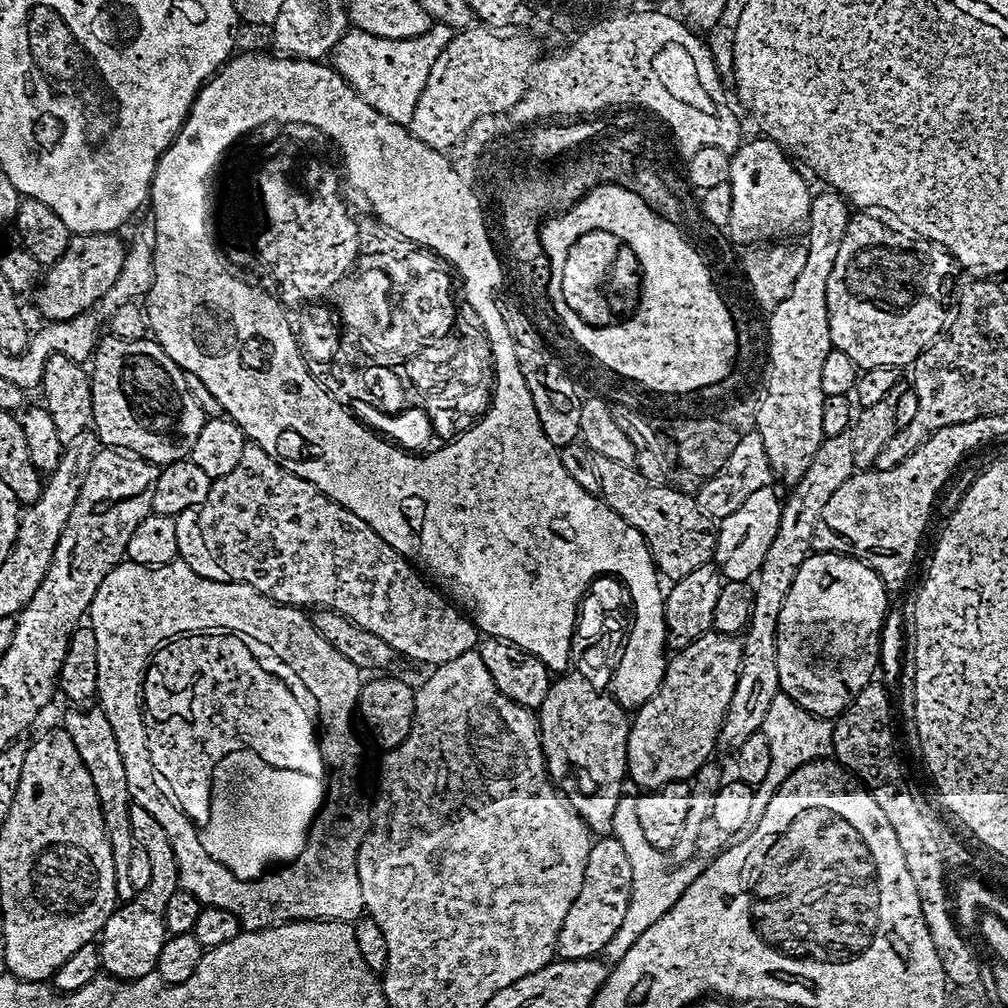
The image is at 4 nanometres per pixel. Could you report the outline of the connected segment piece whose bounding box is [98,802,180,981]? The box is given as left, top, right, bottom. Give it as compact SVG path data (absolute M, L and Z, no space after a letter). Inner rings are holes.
M133 802L130 806L130 826L141 853L132 857L130 862L130 882L139 891L133 900L121 903L106 918L106 926L100 931L98 947L100 949L100 967L113 980L137 980L155 973L158 954L168 939L168 928L164 924L166 902L174 894L180 883L180 871L175 867L172 857L172 839L162 830L162 822L142 810L142 806Z

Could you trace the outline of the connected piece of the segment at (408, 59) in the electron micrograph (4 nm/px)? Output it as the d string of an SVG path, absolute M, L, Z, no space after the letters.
M436 24L428 31L422 33L422 35L406 38L405 40L376 37L374 34L349 30L337 45L332 48L330 64L331 67L336 69L336 73L338 73L363 100L370 102L370 106L374 106L374 110L378 110L378 114L390 118L390 122L408 126L412 123L414 110L418 106L418 100L426 86L427 79L430 78L430 70L434 66L436 59L444 53L444 48L448 45L453 35L453 29L447 28L445 24Z

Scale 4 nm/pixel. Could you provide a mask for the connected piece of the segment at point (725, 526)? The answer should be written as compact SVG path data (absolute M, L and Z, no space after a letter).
M775 487L754 490L742 506L734 510L727 518L719 521L716 533L716 550L714 563L725 581L751 581L759 573L762 562L766 558L766 550L770 550L770 542L774 542L774 534L778 534L778 522L782 507L781 497L776 497Z

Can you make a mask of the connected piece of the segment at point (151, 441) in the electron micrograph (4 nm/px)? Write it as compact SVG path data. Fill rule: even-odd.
M111 334L105 335L97 343L90 359L92 428L97 441L101 445L130 452L133 456L141 456L157 466L189 459L206 417L186 388L184 372L155 339L123 340Z

